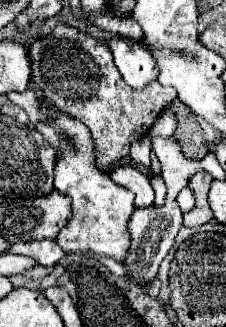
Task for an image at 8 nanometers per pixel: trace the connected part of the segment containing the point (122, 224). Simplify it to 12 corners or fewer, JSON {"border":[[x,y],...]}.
{"border":[[71,116],[37,128],[55,144],[55,190],[73,216],[67,254],[123,262],[133,192],[95,166]]}

